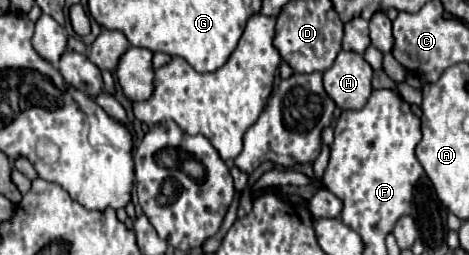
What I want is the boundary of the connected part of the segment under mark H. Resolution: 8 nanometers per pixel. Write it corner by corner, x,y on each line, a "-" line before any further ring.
342,50
338,54
334,66
324,72
324,88
340,110
362,110
362,106
366,104
366,100
372,92
370,80
372,80
370,64
356,52
344,52

